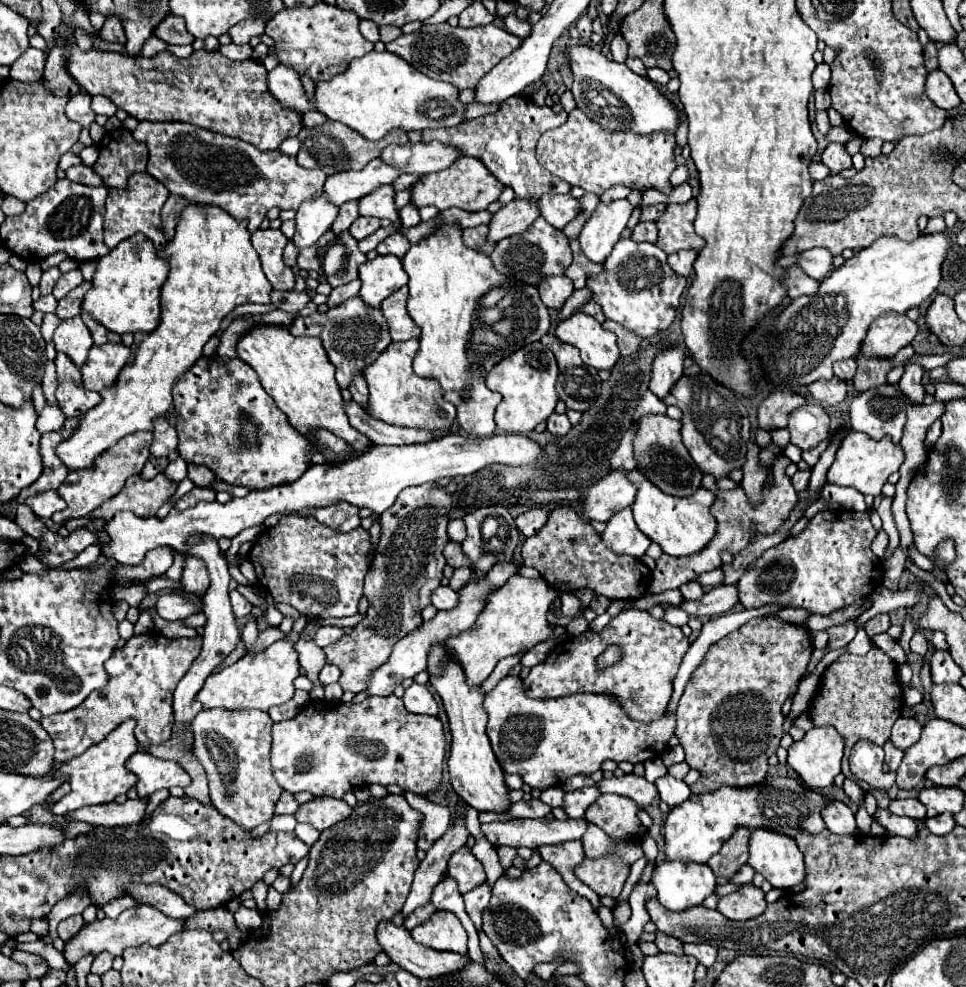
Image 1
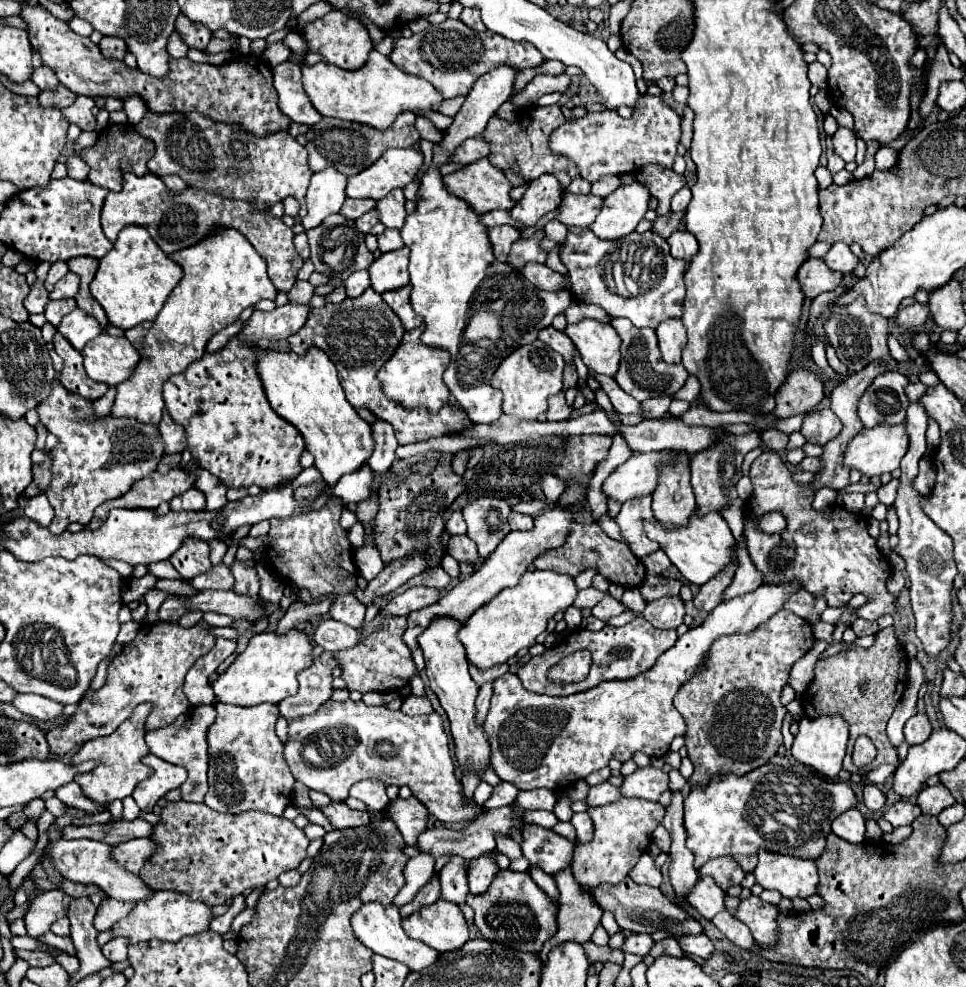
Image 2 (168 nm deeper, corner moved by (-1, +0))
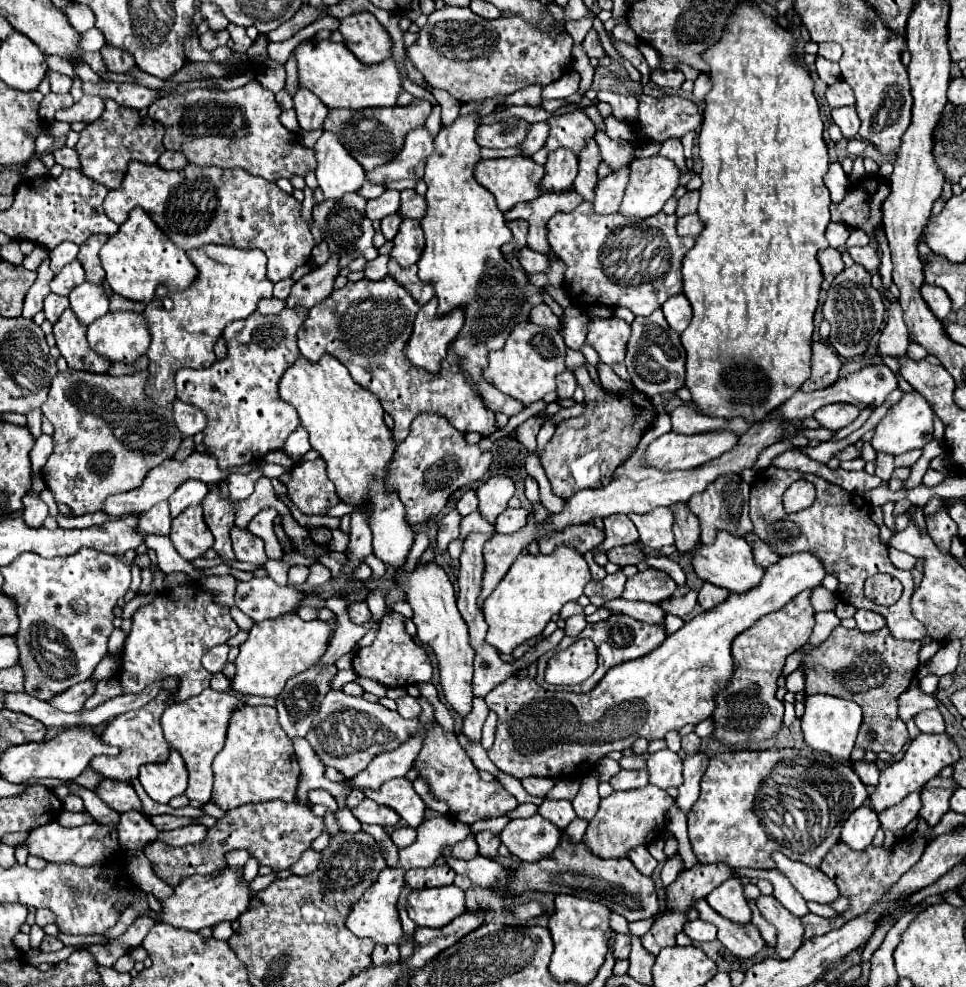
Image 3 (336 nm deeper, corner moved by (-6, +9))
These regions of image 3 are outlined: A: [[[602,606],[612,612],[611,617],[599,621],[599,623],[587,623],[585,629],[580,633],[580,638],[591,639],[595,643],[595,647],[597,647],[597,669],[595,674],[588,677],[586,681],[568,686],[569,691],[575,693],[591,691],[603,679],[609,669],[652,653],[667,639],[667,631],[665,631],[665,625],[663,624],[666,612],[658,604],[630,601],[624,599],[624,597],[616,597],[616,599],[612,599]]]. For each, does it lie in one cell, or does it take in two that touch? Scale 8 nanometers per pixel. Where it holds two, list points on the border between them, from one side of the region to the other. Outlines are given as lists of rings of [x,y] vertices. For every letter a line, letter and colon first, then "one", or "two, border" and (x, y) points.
A: two, border (612, 614), (623, 613), (649, 623), (662, 624)

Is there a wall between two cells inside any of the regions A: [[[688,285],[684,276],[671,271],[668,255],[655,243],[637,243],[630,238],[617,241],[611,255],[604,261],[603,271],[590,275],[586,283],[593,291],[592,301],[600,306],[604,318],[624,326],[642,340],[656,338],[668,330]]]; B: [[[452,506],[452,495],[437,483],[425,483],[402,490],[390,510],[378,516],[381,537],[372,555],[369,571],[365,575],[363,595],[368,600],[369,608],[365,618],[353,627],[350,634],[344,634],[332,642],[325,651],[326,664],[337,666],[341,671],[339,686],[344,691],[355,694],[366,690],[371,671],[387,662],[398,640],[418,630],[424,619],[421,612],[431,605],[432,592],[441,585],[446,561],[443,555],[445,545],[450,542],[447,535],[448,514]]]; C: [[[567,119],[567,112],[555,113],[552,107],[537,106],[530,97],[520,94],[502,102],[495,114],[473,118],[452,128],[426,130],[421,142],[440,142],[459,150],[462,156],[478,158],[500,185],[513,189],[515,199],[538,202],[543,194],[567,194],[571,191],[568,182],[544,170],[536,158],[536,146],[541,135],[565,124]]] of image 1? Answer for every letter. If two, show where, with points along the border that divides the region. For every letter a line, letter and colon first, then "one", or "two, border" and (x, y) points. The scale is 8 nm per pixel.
A: one
B: one
C: one

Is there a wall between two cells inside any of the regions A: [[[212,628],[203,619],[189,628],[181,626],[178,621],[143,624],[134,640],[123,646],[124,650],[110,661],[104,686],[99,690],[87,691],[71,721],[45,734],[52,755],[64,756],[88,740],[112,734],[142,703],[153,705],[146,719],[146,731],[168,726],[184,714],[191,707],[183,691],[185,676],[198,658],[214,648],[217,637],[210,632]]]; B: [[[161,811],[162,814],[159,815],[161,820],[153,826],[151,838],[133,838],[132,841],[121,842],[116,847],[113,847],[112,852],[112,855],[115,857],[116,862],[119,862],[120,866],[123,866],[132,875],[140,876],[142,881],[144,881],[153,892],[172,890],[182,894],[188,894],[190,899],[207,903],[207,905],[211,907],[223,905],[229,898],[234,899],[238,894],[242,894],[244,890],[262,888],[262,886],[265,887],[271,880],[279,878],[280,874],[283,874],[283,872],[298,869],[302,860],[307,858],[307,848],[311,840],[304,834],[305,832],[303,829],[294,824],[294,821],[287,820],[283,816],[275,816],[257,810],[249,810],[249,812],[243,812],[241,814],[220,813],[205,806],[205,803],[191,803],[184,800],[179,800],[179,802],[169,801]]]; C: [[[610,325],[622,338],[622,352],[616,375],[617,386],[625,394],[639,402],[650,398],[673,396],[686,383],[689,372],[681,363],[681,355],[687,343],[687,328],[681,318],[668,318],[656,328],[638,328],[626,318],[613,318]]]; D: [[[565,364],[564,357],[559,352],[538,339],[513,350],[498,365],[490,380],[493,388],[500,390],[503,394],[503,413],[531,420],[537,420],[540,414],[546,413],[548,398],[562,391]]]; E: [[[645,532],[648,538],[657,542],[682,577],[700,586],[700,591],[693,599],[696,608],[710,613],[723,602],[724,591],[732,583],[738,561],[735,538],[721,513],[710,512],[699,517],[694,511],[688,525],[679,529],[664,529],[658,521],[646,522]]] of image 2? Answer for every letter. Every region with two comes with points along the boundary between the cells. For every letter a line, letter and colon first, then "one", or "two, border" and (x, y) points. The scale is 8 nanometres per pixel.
A: one
B: two, border (150, 839), (157, 844), (157, 847), (141, 867), (140, 875)
C: two, border (655, 329), (657, 346), (661, 357), (670, 364), (680, 363)
D: one
E: two, border (736, 560), (724, 571), (706, 581), (700, 587)

